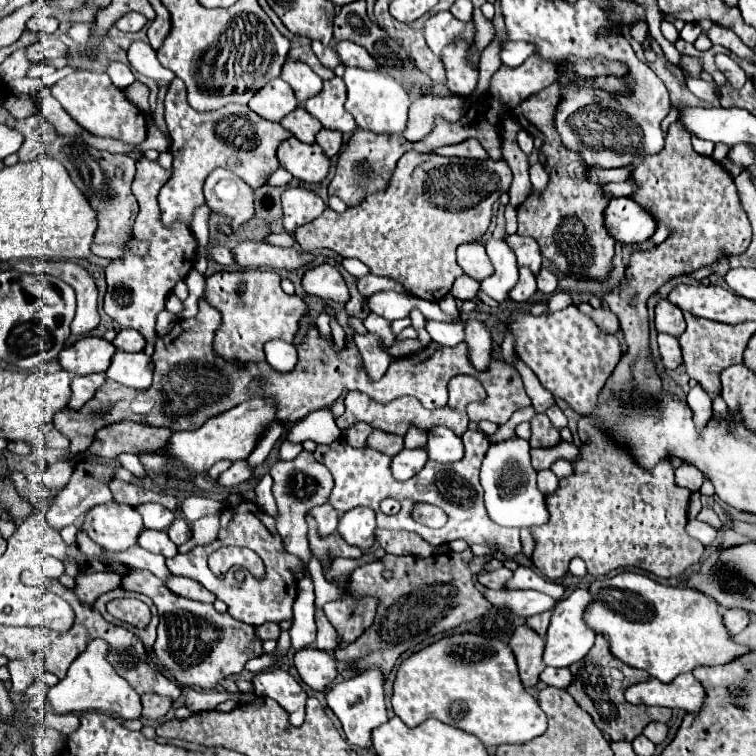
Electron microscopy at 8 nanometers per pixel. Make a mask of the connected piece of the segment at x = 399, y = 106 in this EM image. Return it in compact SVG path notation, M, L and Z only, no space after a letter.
M345 68L343 80L347 84L345 108L353 114L359 128L377 134L403 134L403 130L407 128L407 112L411 106L411 98L397 80L393 80L389 74L359 68Z

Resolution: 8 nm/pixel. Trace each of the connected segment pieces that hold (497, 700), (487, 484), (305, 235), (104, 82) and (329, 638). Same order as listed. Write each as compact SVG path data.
M457 634L443 638L401 662L393 686L393 710L407 726L437 718L475 734L485 746L525 744L547 730L545 712L519 680L511 648L495 638Z
M511 438L493 444L491 450L485 454L481 466L481 486L485 488L485 508L489 518L499 526L513 526L513 528L545 526L549 522L549 510L545 496L537 490L535 476L537 472L531 466L527 440Z
M405 152L395 168L391 186L365 198L363 204L347 208L343 214L327 208L319 218L303 224L295 230L295 240L305 252L317 248L331 248L343 258L357 258L371 268L373 274L391 278L405 286L405 290L417 298L439 302L449 294L453 280L463 274L455 260L459 244L477 242L489 228L491 208L503 192L509 190L513 172L509 164L501 160L467 160L467 158L445 158L439 154Z
M73 72L67 78L59 80L51 88L51 92L61 102L65 112L93 136L113 138L113 140L121 140L127 144L141 144L147 136L143 112L127 100L123 90L113 86L113 82L107 78L107 74Z
M315 614L315 622L317 622L317 648L319 650L335 650L337 646L337 630L333 628L333 624L323 616L323 614Z

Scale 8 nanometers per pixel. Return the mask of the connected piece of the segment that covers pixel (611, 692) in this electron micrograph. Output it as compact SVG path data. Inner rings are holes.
M599 634L595 640L595 646L587 652L585 658L581 658L579 662L575 662L571 668L573 674L573 682L569 684L567 692L575 698L575 702L591 714L595 726L607 734L613 742L617 740L625 740L625 742L633 742L643 728L649 722L667 722L671 718L671 710L669 708L657 708L657 706L633 706L629 704L623 694L627 690L627 686L643 682L649 678L649 674L645 670L637 670L631 668L627 664L623 664L621 660L617 660L611 652L607 642L603 640L603 636Z

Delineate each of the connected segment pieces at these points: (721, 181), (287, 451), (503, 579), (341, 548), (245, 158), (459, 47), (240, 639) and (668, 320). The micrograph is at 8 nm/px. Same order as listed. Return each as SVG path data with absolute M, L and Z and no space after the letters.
M673 122L667 130L665 136L665 148L661 154L657 154L655 158L645 158L639 166L635 166L629 174L631 184L637 186L637 190L631 194L631 198L645 208L647 212L651 212L651 216L655 220L661 220L663 226L667 226L671 230L671 234L667 236L665 242L661 242L659 246L655 246L650 250L636 250L629 258L629 266L625 270L625 282L609 296L605 296L605 302L609 304L609 310L613 314L617 314L619 322L621 322L621 330L625 336L625 344L627 344L627 354L621 358L621 362L615 366L611 378L617 378L617 388L613 388L611 384L605 384L605 388L601 390L601 400L609 400L611 394L623 394L623 396L635 396L635 398L659 398L663 396L661 390L661 380L657 378L655 370L653 370L653 362L649 358L649 324L647 324L647 298L657 292L667 280L671 280L673 276L679 274L689 274L693 270L705 268L705 266L713 266L715 262L719 262L721 258L733 256L733 254L741 254L749 242L751 242L751 226L749 226L749 218L743 212L739 194L737 194L737 186L733 176L713 158L709 156L701 156L701 154L689 154L691 146L691 136L689 132L679 123Z
M283 442L283 444L279 446L279 460L283 460L283 462L293 460L301 450L303 450L301 444L289 444L289 442Z
M499 568L499 570L493 570L493 572L479 574L479 582L485 584L487 588L503 588L507 584L507 580L511 580L511 576L513 576L513 570Z
M307 518L309 522L309 544L311 544L311 552L319 556L321 564L325 564L327 558L335 558L335 556L343 556L343 558L359 558L363 554L363 550L349 546L339 532L329 534L327 538L319 538L317 530L315 530L315 522L311 522L311 518Z
M175 78L169 84L169 92L165 96L165 120L167 120L169 136L173 140L171 142L171 154L173 154L173 168L171 170L173 170L173 174L171 174L169 182L159 192L161 222L167 228L173 226L175 222L185 224L187 228L191 226L195 210L205 202L203 200L203 184L215 168L231 170L233 174L237 174L241 180L245 180L253 188L263 186L265 180L267 180L267 174L271 174L279 168L279 162L277 162L277 156L275 156L277 146L291 136L291 132L285 130L281 124L267 122L267 120L259 118L255 112L249 110L249 106L233 106L231 104L231 106L225 106L221 110L215 110L215 112L197 112L197 110L193 110L187 102L183 80L179 80L179 78Z
M457 40L443 50L443 64L447 68L447 86L453 94L469 96L477 86L477 70L471 66L468 55L474 40Z
M111 560L103 564L105 568L123 576L121 588L143 592L155 602L159 612L159 626L153 650L177 682L211 690L219 684L219 680L239 674L245 668L247 660L263 654L261 640L255 636L253 628L235 620L231 614L219 614L213 604L201 604L173 594L163 582L159 582L159 578L155 578L147 570L125 570L123 564Z
M659 300L655 306L655 328L671 336L679 336L685 330L685 320L681 310L669 300Z

